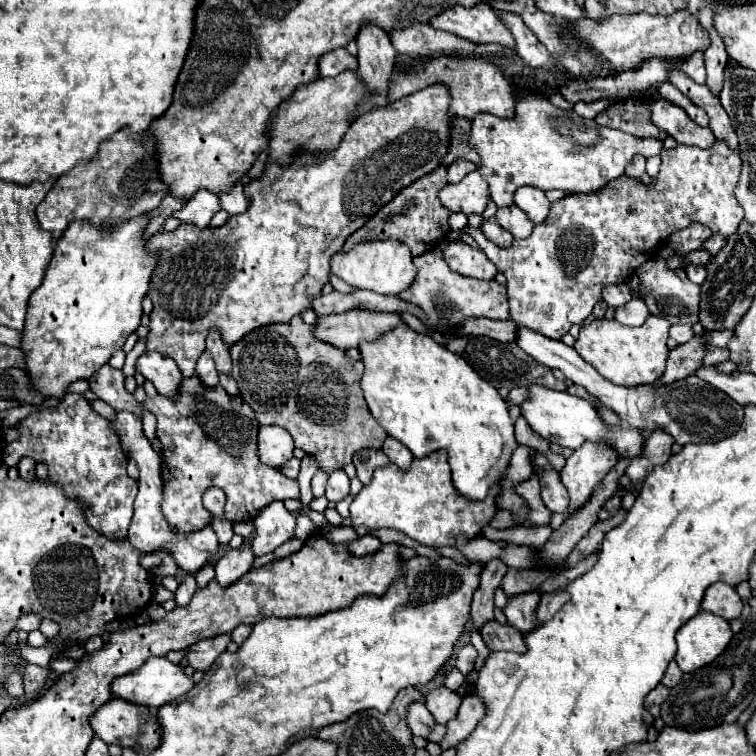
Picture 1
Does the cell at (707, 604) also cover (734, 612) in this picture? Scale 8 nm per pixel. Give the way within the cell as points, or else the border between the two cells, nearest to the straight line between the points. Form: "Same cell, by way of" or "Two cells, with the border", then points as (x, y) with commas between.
Same cell, by way of (729, 605)

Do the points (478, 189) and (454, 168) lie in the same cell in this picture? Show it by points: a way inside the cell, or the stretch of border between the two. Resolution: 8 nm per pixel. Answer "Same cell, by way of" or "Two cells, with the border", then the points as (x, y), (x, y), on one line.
Two cells, with the border (449, 183), (460, 182), (460, 180), (462, 180), (464, 176), (467, 176), (470, 172), (473, 172), (475, 169), (478, 168)

